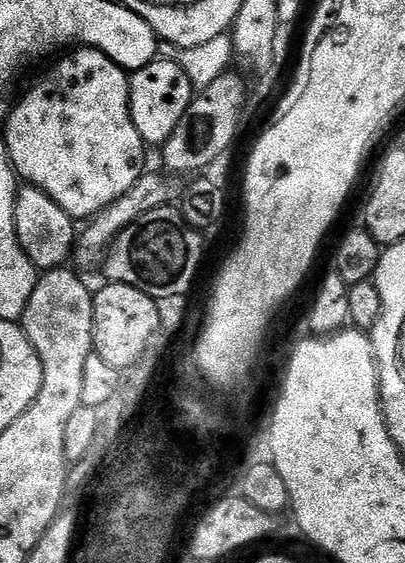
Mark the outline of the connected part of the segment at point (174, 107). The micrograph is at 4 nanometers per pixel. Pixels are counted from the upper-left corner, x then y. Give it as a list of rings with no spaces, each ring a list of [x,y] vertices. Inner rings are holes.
[[[157,58],[142,66],[142,70],[131,73],[128,105],[134,126],[145,145],[164,145],[177,128],[193,97],[194,89],[190,78],[173,61]]]

